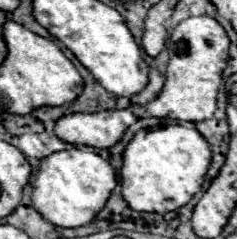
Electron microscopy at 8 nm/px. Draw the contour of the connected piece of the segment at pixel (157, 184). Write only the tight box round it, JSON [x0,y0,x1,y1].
[122,125,212,211]

